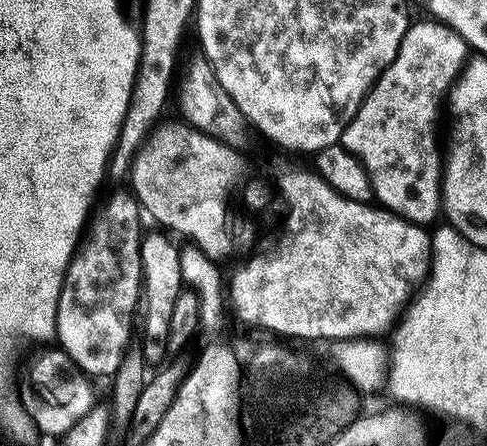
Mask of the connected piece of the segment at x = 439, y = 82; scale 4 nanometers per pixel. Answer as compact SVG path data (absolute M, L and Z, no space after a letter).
M434 19L426 20L427 21L419 21L416 25L415 22L408 24L407 30L405 31L405 39L401 39L401 47L397 51L393 63L389 63L389 67L386 71L375 80L371 90L359 105L359 110L355 113L355 117L343 129L341 138L342 145L362 163L367 172L371 180L371 192L374 200L378 202L382 208L393 213L398 213L399 216L403 217L405 220L416 223L428 223L427 221L433 220L435 216L440 216L441 213L441 145L435 142L435 120L439 117L439 104L441 104L442 101L444 104L445 98L448 96L455 78L459 75L469 55L469 46L467 42L464 41L461 34L457 31L453 31L447 25L444 25L442 21L436 21Z

